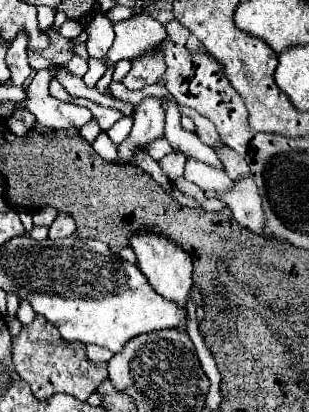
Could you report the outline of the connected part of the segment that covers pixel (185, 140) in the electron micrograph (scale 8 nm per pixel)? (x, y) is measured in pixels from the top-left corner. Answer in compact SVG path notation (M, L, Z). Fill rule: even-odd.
M161 99L163 111L165 111L165 139L173 145L175 151L189 153L197 161L203 161L205 165L211 165L215 169L223 169L223 163L219 161L217 153L203 145L195 133L189 133L181 127L181 111L179 105L173 99Z

